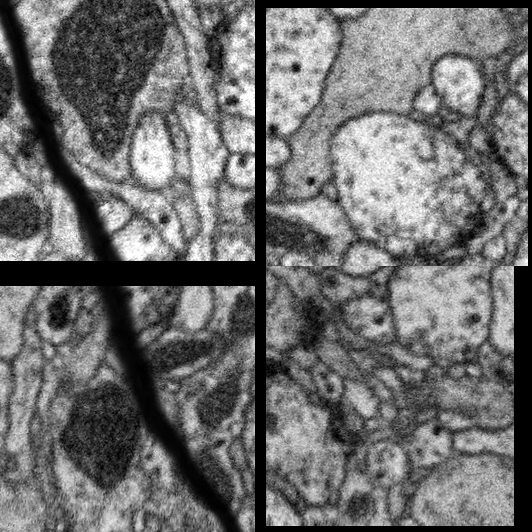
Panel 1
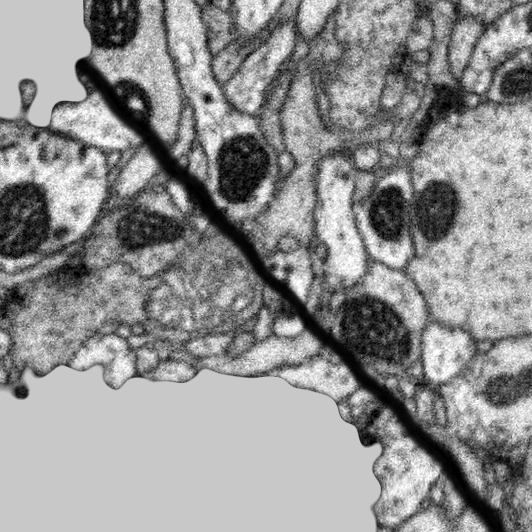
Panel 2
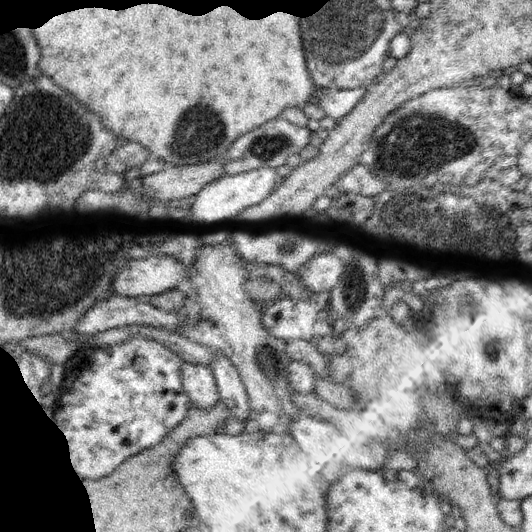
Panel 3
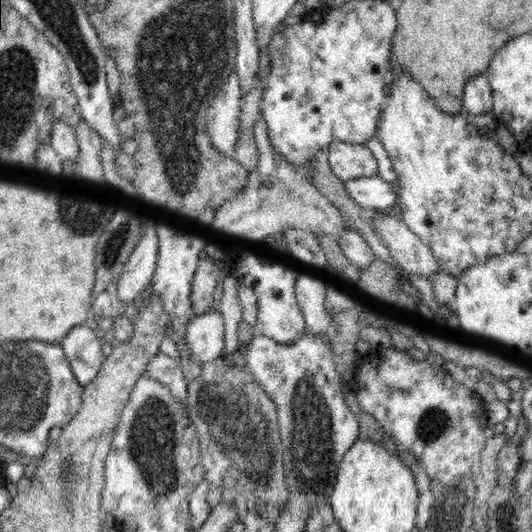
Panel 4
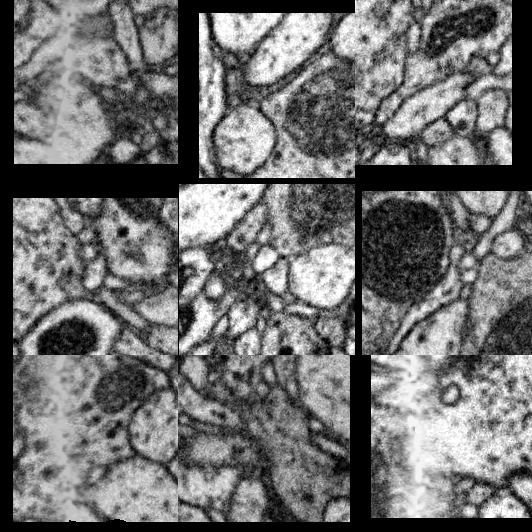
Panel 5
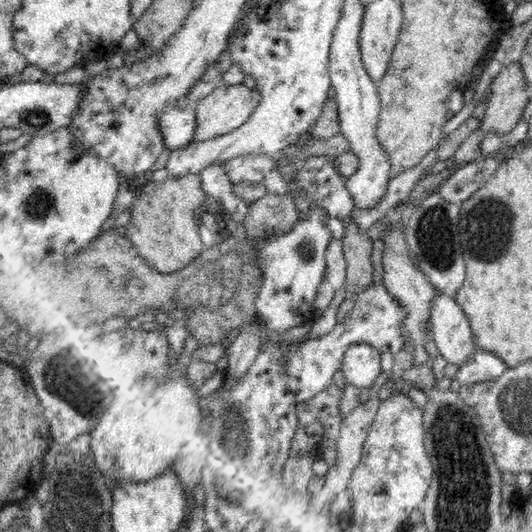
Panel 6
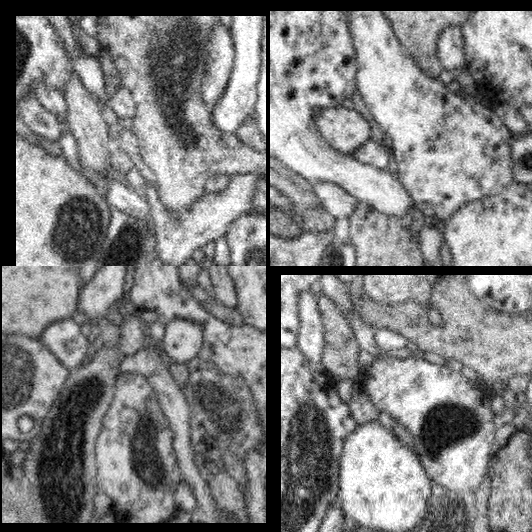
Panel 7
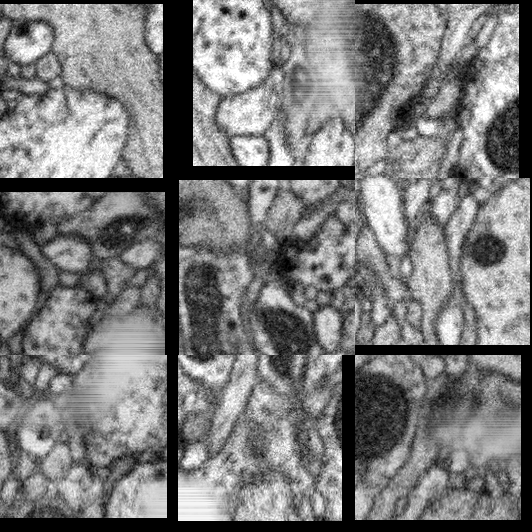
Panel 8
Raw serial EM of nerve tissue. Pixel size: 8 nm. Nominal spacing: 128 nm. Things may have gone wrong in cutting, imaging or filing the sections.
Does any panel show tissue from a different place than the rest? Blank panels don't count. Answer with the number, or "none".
5

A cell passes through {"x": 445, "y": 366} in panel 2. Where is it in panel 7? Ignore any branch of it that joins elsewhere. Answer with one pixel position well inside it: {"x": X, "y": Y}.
{"x": 107, "y": 287}

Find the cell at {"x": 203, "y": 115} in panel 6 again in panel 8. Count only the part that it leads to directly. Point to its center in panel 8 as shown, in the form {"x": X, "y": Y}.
{"x": 250, "y": 113}

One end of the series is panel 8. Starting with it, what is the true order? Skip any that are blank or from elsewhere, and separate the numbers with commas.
8, 1, 3, 4, 7, 6, 2

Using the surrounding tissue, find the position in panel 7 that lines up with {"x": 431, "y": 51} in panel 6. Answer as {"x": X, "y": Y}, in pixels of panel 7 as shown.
{"x": 163, "y": 56}

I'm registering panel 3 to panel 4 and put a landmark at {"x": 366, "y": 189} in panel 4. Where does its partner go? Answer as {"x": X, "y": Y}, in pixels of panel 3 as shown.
{"x": 238, "y": 402}

